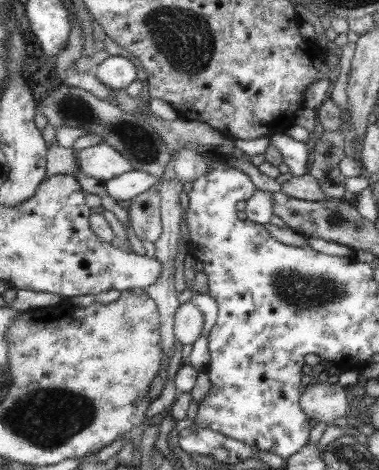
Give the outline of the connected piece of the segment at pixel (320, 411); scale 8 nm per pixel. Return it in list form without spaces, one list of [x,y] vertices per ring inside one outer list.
[[[315,383],[306,385],[300,398],[300,408],[310,419],[331,424],[334,419],[350,412],[352,404],[347,402],[347,392],[338,383]]]

